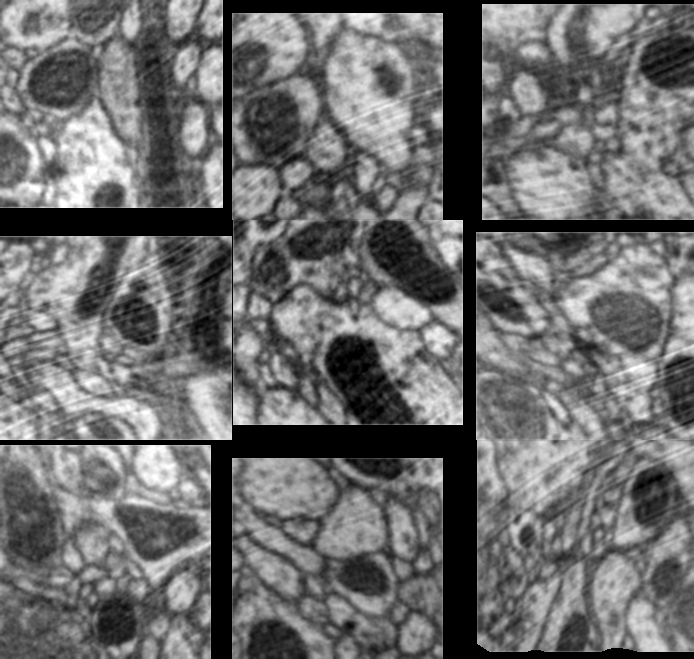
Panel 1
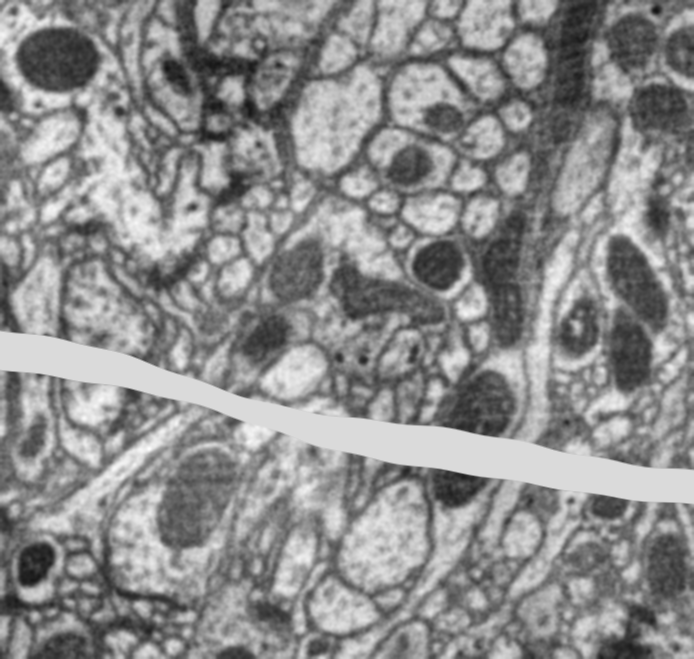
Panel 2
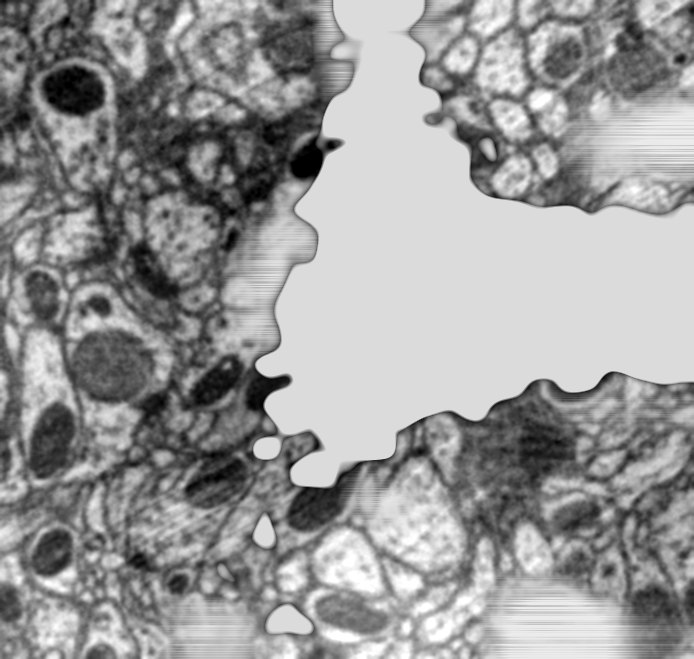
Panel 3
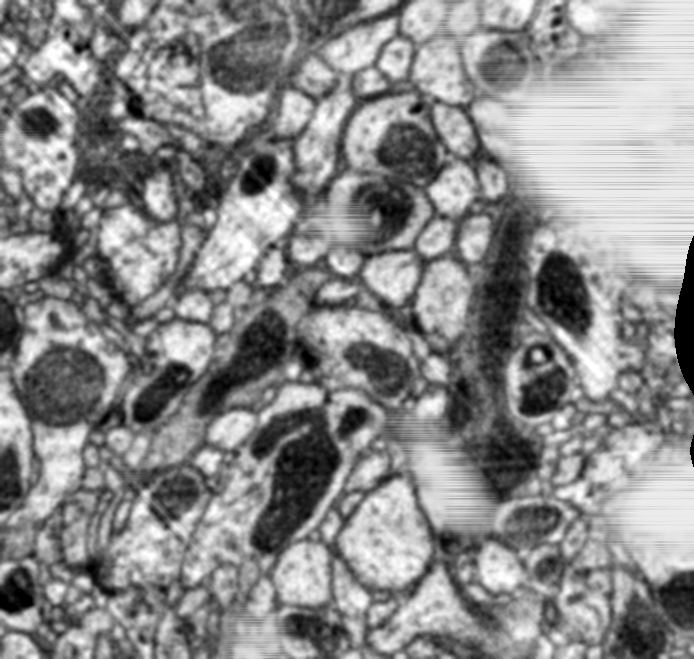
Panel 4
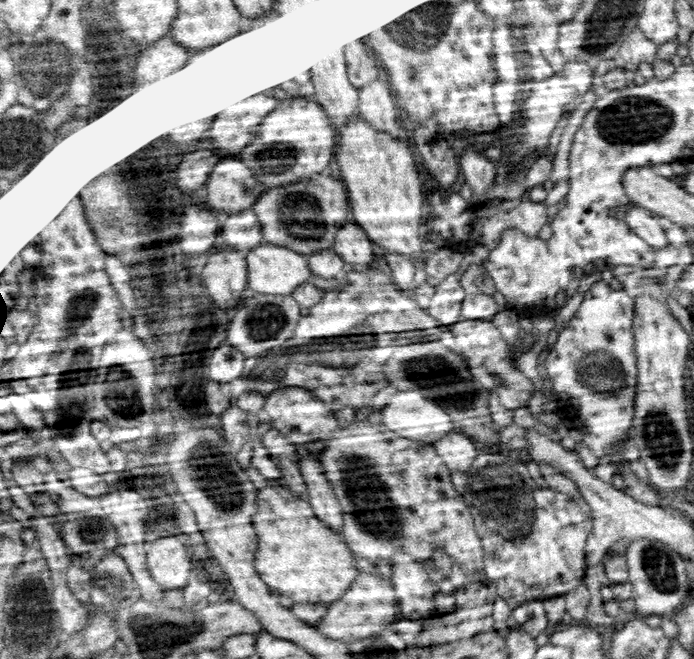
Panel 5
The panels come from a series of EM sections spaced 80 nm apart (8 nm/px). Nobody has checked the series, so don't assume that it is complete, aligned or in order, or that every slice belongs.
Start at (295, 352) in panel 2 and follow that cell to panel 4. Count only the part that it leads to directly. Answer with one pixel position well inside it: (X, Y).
(231, 428)

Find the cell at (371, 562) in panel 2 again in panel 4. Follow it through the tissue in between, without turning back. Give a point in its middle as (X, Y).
(385, 545)

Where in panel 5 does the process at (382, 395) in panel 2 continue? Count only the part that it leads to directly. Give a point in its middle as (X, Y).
(323, 498)

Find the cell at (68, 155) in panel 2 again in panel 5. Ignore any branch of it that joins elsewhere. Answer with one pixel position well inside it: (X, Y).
(639, 221)

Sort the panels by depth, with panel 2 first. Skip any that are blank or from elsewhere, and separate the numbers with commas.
2, 5, 1, 3, 4

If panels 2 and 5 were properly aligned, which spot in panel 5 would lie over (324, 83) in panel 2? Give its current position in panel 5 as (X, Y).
(386, 136)

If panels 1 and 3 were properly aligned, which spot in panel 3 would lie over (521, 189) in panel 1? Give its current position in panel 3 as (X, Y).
(201, 257)

